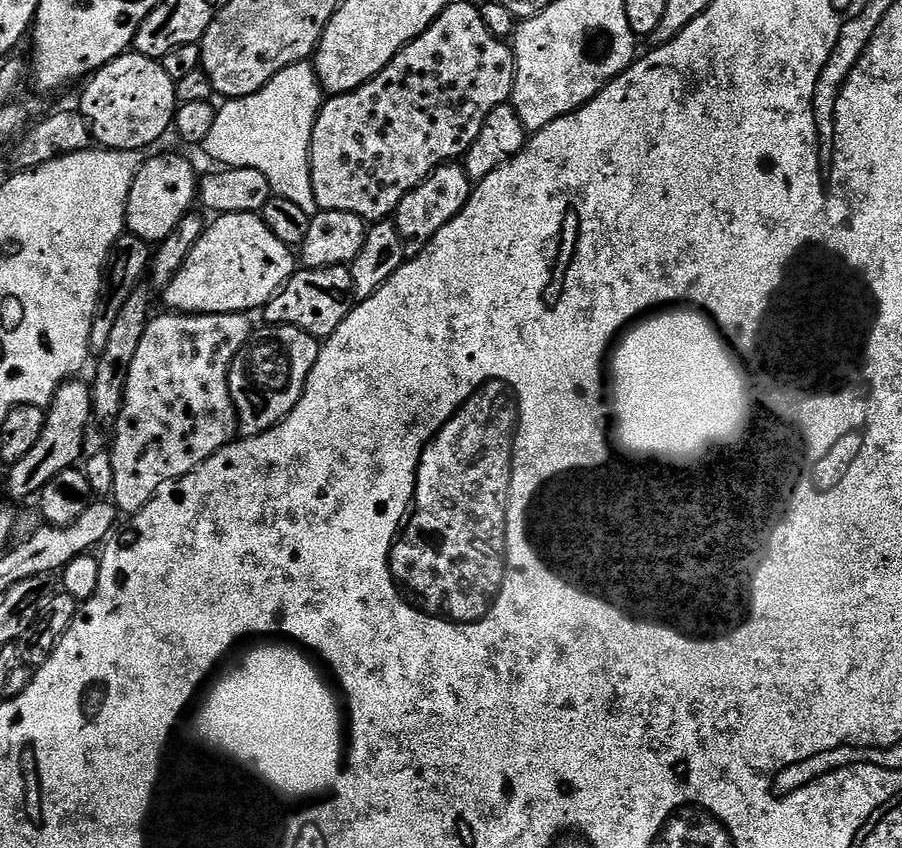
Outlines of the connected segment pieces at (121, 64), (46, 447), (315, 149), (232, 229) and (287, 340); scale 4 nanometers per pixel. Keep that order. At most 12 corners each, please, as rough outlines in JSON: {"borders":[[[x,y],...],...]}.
{"borders":[[[129,50],[84,86],[78,111],[114,152],[173,127],[176,81]],[[92,389],[56,391],[42,438],[8,471],[12,500],[35,497],[84,456]],[[479,7],[443,14],[312,131],[321,210],[389,219],[512,98]],[[257,213],[204,229],[162,296],[176,314],[252,314],[298,260]],[[264,326],[228,375],[241,437],[285,420],[321,341]]]}

